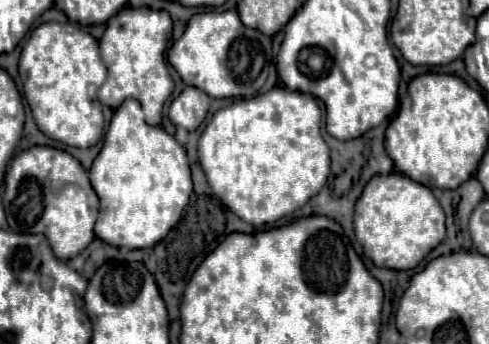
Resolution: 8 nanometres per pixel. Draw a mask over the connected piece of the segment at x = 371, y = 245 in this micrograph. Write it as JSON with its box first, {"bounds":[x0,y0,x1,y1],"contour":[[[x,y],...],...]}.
{"bounds":[355,172,445,270],"contour":[[[391,172],[387,176],[373,176],[357,204],[355,204],[355,236],[357,242],[363,246],[363,254],[381,268],[393,268],[393,270],[409,270],[415,268],[439,242],[445,238],[445,212],[437,198],[433,196],[431,188],[411,180],[409,176],[403,176],[401,172]]]}

